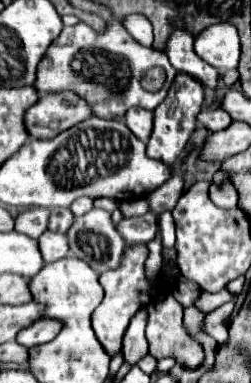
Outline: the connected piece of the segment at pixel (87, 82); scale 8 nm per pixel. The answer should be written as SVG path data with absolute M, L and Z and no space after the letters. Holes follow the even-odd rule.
M78 23L74 27L64 27L62 35L48 49L46 59L38 65L34 87L38 93L78 93L78 97L82 97L90 105L94 117L122 119L124 113L134 105L154 111L164 101L174 73L178 71L170 65L164 51L140 45L120 23L112 23L106 33L96 33L86 23ZM156 65L166 71L166 83L158 93L148 93L146 89L142 89L140 81L144 73Z

